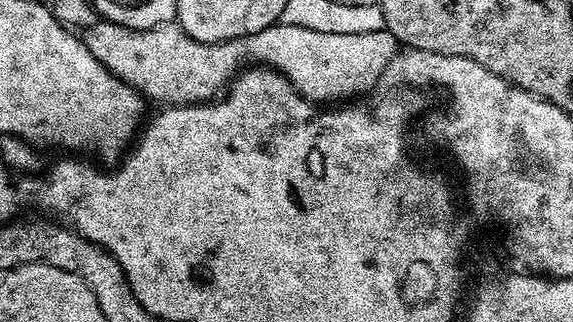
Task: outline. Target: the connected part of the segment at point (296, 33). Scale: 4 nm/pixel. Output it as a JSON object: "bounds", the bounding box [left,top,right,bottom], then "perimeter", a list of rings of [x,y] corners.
{"bounds":[83,21,399,105],"perimeter":[[[98,21],[84,28],[83,41],[90,53],[111,74],[122,79],[128,87],[141,92],[146,100],[158,99],[161,105],[210,102],[228,88],[234,76],[250,61],[285,75],[289,84],[307,100],[349,101],[352,95],[361,95],[371,90],[377,82],[382,82],[390,61],[399,54],[397,38],[386,30],[375,33],[315,33],[315,29],[303,29],[299,25],[287,25],[280,21],[259,33],[226,43],[195,41],[176,22],[140,31],[118,23]]]}

